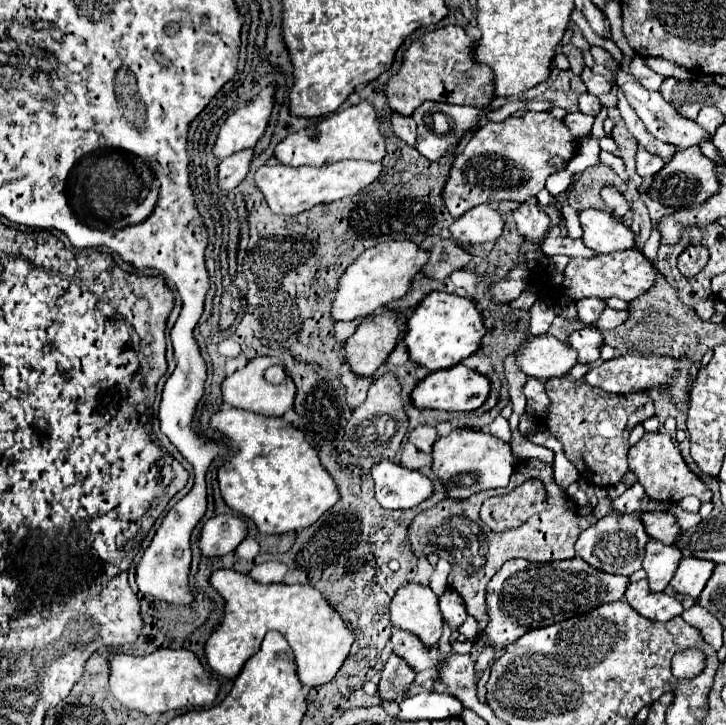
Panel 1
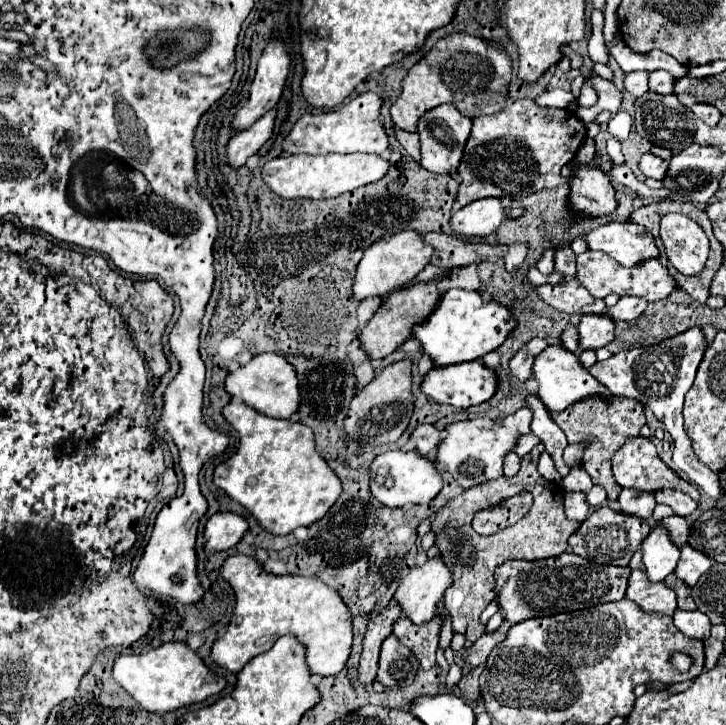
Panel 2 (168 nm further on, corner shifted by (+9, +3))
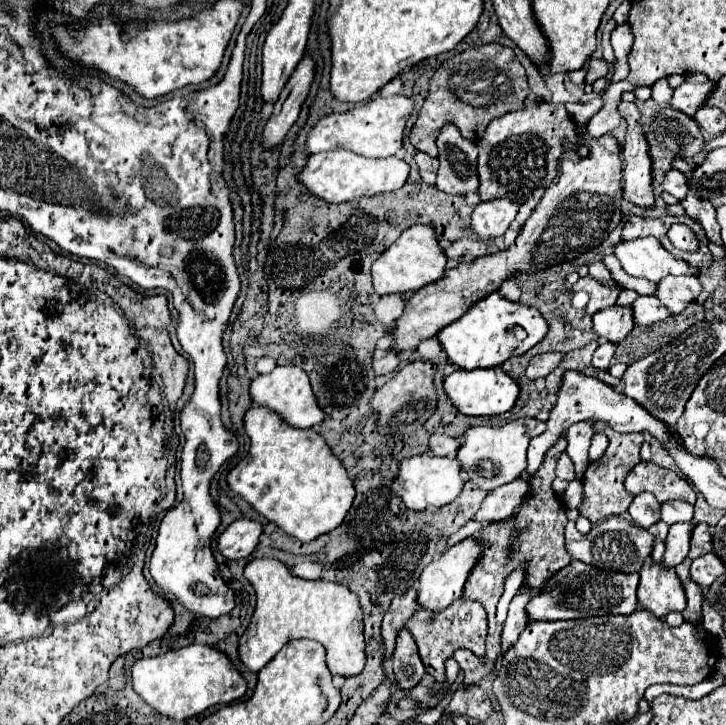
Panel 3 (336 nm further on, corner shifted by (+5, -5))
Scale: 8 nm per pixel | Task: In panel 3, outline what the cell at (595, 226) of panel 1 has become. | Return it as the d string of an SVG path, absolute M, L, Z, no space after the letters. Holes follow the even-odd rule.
M655 237L621 241L615 245L613 255L619 259L625 273L653 283L659 283L665 275L695 275L693 267L665 251Z

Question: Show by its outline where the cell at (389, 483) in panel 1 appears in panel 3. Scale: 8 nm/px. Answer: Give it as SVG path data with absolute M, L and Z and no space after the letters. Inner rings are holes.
M415 455L399 461L399 469L395 475L395 481L391 485L391 491L403 501L407 509L413 511L425 511L435 509L451 503L463 489L461 479L461 467L457 459L447 457L431 457L431 455Z

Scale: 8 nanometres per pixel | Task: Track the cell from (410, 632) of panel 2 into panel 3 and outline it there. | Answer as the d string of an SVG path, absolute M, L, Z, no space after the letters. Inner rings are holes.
M457 599L447 609L443 609L439 615L431 615L429 611L417 609L405 627L417 643L417 649L419 649L419 655L421 655L421 661L423 661L427 673L439 683L445 681L443 663L445 663L445 659L449 659L453 655L453 651L457 647L465 647L465 649L473 651L475 655L483 657L485 637L487 637L487 615L485 615L483 607L479 607L479 603Z

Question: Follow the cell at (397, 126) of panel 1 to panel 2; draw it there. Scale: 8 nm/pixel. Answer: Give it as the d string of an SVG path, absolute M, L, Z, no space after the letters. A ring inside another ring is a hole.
M395 127L395 137L397 141L401 143L401 147L419 163L421 159L421 143L419 143L419 135L417 133L409 133L409 131L403 131L403 129L397 129Z

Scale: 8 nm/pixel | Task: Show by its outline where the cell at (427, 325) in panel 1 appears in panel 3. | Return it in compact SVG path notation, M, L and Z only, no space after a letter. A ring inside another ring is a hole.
M491 293L483 299L479 299L477 303L473 303L463 317L459 317L451 325L443 327L437 333L437 339L443 347L443 351L447 353L447 359L453 365L457 365L459 369L471 371L471 369L479 369L479 367L481 369L497 367L503 361L507 361L509 357L525 353L535 343L539 343L545 337L545 333L547 333L547 323L539 311L535 311L533 307L525 307L525 305L517 305L513 301L507 301L499 293ZM515 323L527 331L527 337L523 341L505 333L505 329Z

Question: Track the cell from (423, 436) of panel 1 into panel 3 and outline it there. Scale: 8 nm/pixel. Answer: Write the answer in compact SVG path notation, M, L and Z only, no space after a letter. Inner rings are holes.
M435 433L429 439L429 453L433 453L433 455L439 455L439 457L455 457L457 449L459 449L459 441L453 439L453 437L449 437L449 435L445 435L445 433L443 435Z

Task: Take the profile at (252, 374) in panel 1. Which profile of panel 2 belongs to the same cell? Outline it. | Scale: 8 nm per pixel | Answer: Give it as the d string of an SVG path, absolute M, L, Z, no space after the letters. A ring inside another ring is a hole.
M277 353L255 355L251 363L229 373L227 381L225 381L225 389L231 397L241 399L243 403L251 405L253 409L257 409L259 413L263 413L267 417L289 419L299 409L301 395L299 395L299 381L295 375L295 367Z

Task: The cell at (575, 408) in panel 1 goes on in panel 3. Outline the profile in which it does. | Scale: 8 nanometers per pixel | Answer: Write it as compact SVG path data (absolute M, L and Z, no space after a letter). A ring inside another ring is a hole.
M595 423L593 431L605 433L609 437L609 447L607 447L605 455L599 461L591 463L585 471L585 477L583 477L585 501L579 507L579 511L585 517L589 517L593 523L597 523L597 521L603 521L611 515L621 515L621 513L627 511L633 495L625 491L623 475L627 475L627 471L631 467L635 467L635 463L639 463L639 449L641 449L645 439L643 439L643 433L617 433L617 431L611 431L611 427L607 427L607 423L599 423L599 429L597 429L597 423Z

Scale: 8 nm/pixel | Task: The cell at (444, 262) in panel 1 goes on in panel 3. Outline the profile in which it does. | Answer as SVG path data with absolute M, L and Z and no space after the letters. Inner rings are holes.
M459 239L459 241L453 241L451 245L445 247L445 255L447 255L447 269L451 269L451 267L457 267L461 263L471 263L477 257L481 257L483 245L479 241Z

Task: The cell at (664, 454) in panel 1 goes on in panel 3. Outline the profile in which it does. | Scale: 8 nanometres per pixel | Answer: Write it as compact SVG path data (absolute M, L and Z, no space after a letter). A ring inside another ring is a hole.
M651 461L637 463L625 477L625 489L633 495L649 491L657 497L659 503L671 499L683 499L687 503L695 503L693 487L671 469L663 469Z

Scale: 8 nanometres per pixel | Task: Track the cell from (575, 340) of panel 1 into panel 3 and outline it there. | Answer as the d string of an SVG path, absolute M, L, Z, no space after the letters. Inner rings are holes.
M611 307L607 311L599 311L593 315L593 331L599 339L609 343L621 343L627 333L633 329L631 307Z

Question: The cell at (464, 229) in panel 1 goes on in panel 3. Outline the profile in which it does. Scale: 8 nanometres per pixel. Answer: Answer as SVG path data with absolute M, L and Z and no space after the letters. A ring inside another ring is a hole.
M495 199L491 203L479 203L471 213L471 227L479 239L501 237L517 215L517 203L509 199Z

